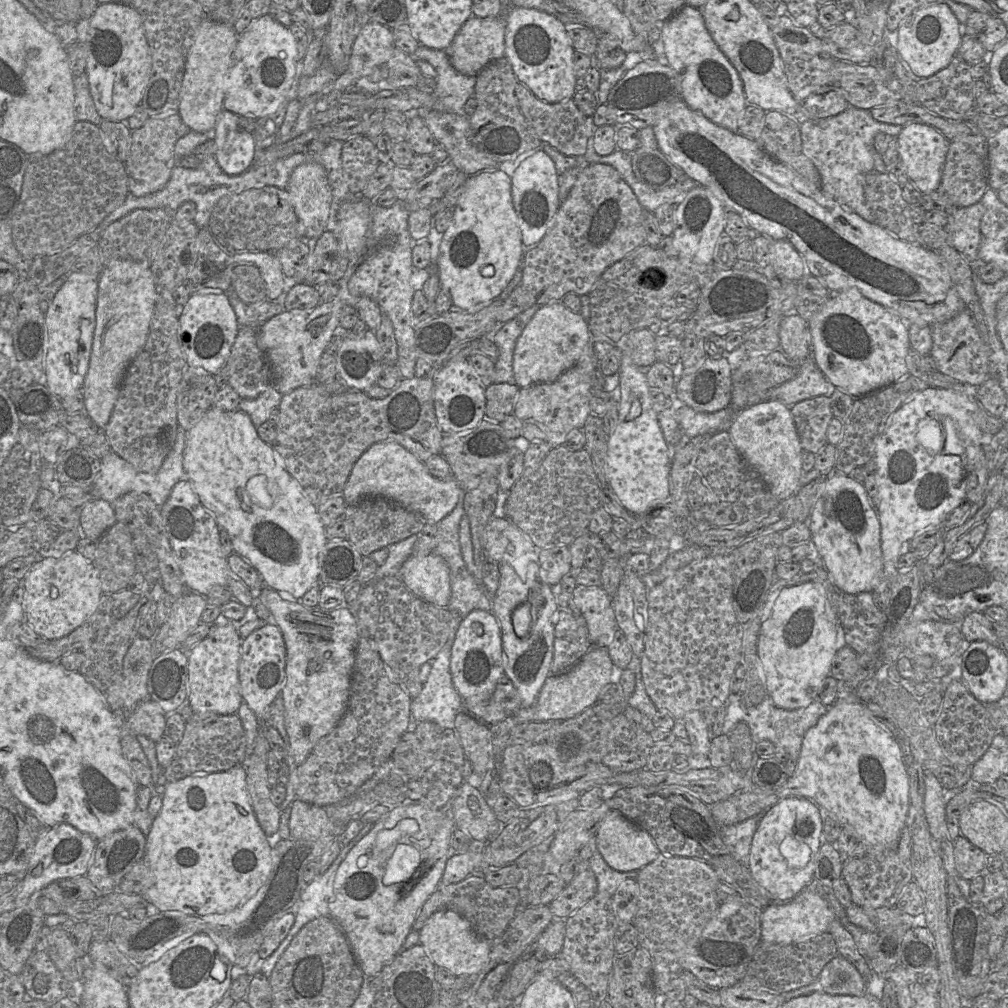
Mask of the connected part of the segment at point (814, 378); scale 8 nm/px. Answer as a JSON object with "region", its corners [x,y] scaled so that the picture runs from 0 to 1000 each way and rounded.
{"region":[[[804,354],[794,360],[790,373],[760,390],[761,396],[774,398],[785,404],[807,394],[815,392],[822,394],[826,385]]]}

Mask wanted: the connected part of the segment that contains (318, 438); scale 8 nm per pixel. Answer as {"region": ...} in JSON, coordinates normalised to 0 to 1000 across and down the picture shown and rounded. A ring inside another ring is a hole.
{"region":[[[426,372],[424,374],[410,374],[408,376],[397,376],[393,382],[391,388],[382,395],[368,395],[362,388],[346,387],[335,391],[326,390],[319,381],[311,379],[307,382],[296,384],[289,389],[280,392],[279,399],[276,403],[277,417],[274,422],[275,433],[271,438],[271,444],[279,451],[282,456],[282,464],[287,470],[298,480],[303,490],[308,497],[315,502],[323,494],[328,491],[339,490],[340,484],[346,474],[348,466],[352,458],[356,453],[370,440],[379,438],[392,438],[395,440],[402,443],[405,447],[410,449],[419,458],[423,457],[430,451],[438,449],[438,438],[440,434],[440,430],[435,423],[432,407],[431,407],[431,387],[430,387],[431,373]]]}

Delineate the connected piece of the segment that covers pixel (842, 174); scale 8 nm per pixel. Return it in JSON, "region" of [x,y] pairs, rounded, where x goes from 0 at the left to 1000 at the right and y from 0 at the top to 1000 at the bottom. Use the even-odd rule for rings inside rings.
{"region":[[[842,105],[836,111],[813,119],[804,119],[794,123],[794,136],[798,154],[807,162],[813,174],[813,186],[821,194],[826,196],[836,205],[846,209],[861,220],[867,220],[868,215],[859,202],[857,195],[857,183],[862,172],[866,171],[866,138],[870,132],[877,132],[889,137],[896,125],[872,121],[863,113],[863,109],[857,109]]]}

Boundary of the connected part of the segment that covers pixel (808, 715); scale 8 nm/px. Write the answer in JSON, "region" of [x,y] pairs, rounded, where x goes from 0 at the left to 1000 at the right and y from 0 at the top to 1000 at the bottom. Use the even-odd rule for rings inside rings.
{"region":[[[763,690],[754,698],[746,701],[740,701],[735,695],[725,695],[720,697],[715,728],[723,729],[731,717],[739,716],[744,722],[745,731],[749,738],[762,734],[769,740],[776,741],[784,751],[792,754],[799,727],[811,717],[822,701],[815,698],[813,694],[809,694],[801,701],[779,704],[771,701]]]}

